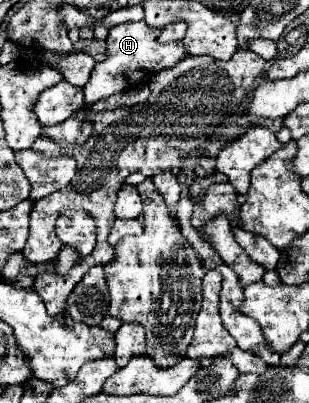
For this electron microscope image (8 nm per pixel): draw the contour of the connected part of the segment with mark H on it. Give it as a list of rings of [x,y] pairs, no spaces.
[[[145,21],[137,23],[121,23],[109,29],[107,35],[107,59],[99,63],[99,69],[91,71],[91,77],[85,85],[85,105],[93,105],[99,99],[111,97],[113,93],[119,93],[123,89],[131,87],[131,79],[135,71],[151,71],[157,73],[161,69],[167,69],[175,63],[179,63],[187,53],[183,49],[183,43],[167,43],[159,45],[155,41],[155,33],[159,29],[151,29]]]

